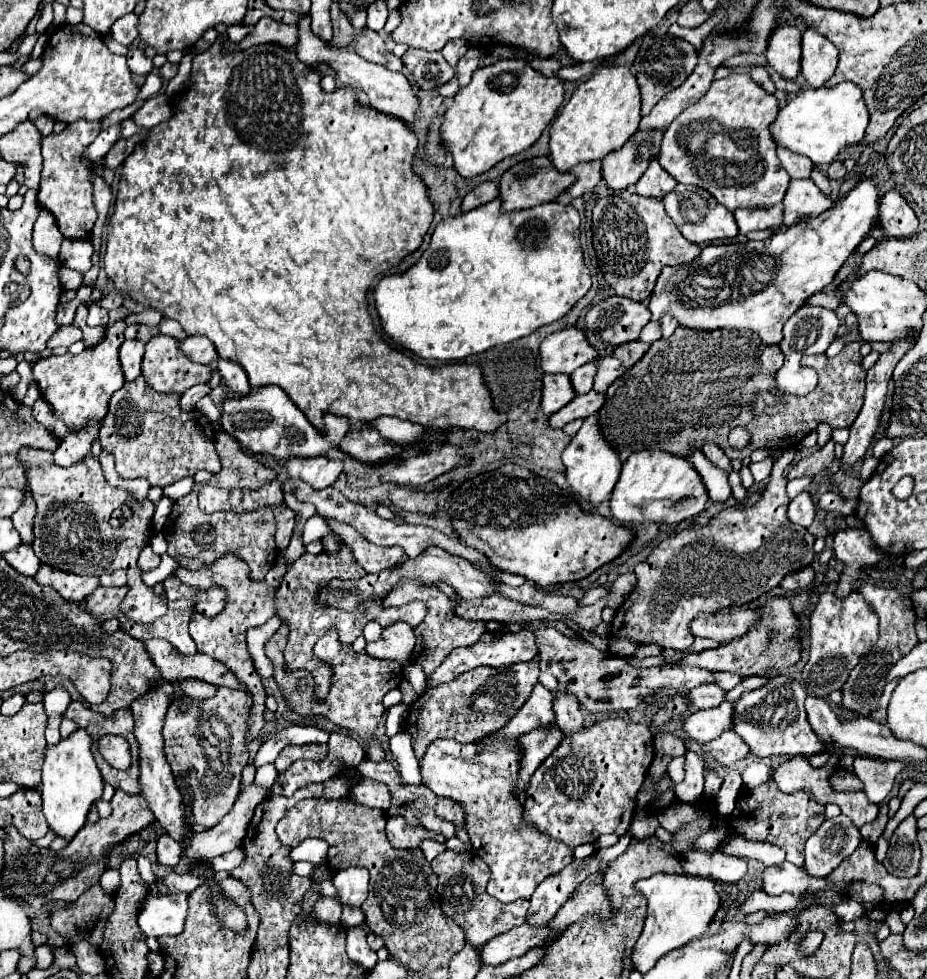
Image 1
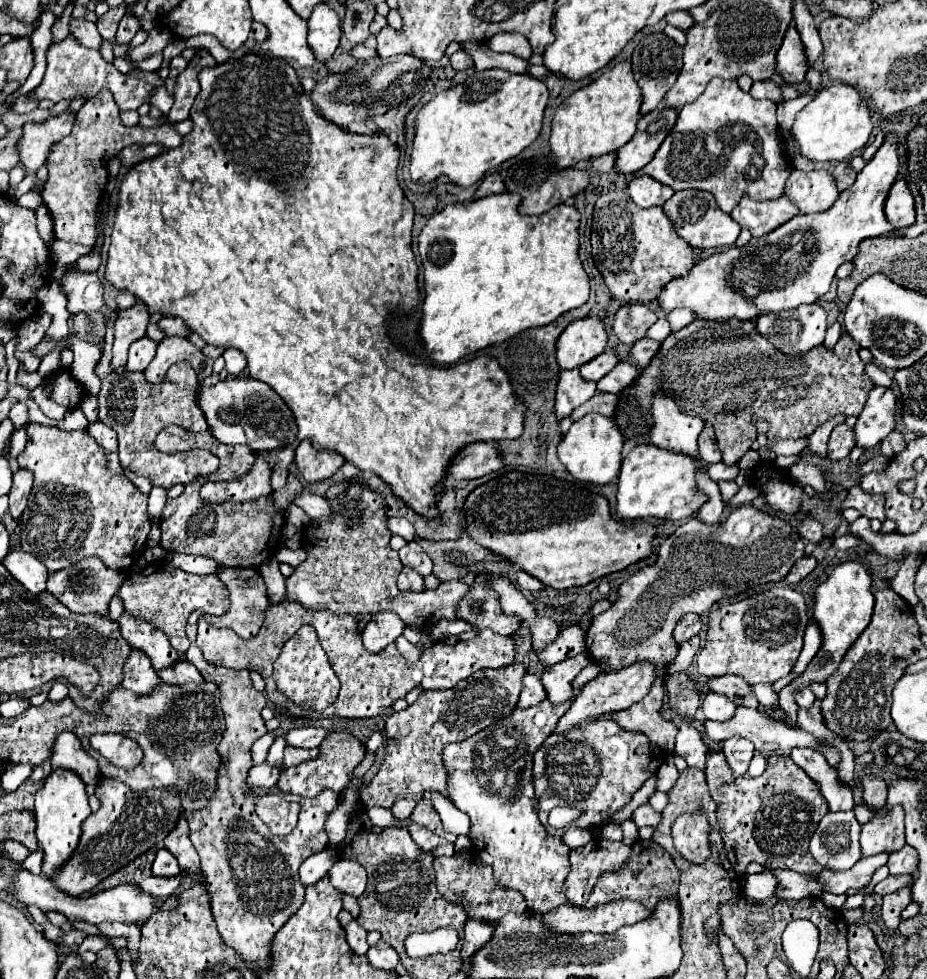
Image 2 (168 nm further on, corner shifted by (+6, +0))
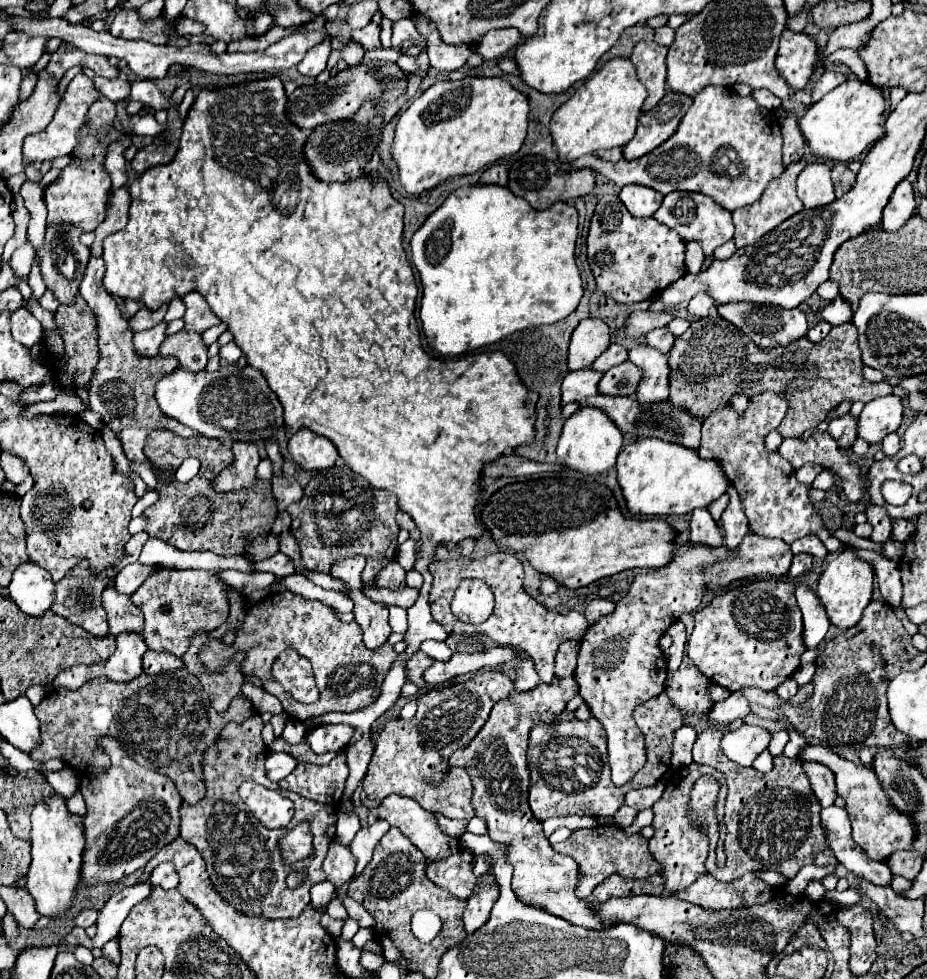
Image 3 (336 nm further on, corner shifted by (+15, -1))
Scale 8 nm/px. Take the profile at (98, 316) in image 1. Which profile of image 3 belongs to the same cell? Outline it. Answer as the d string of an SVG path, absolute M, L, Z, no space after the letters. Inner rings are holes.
M48 226L46 228L46 244L38 252L42 278L48 290L54 292L60 304L72 304L80 292L80 282L86 274L86 266L90 260L90 248L80 244L80 232L72 230L70 226Z

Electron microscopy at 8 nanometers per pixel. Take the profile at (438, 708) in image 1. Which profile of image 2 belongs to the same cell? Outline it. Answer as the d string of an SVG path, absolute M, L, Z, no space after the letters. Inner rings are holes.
M513 663L513 665L501 667L501 669L481 669L481 671L473 673L469 679L461 681L455 689L423 691L419 695L419 699L409 709L393 713L385 725L385 759L383 759L383 765L381 765L379 773L371 779L371 783L361 789L361 803L365 807L379 805L379 807L391 809L391 805L397 797L421 795L425 791L437 791L443 797L449 797L449 793L447 793L449 775L447 775L447 769L441 761L441 747L445 747L447 743L465 741L471 735L479 733L481 729L489 727L493 721L507 717L519 701L523 675L525 675L525 667L521 663Z

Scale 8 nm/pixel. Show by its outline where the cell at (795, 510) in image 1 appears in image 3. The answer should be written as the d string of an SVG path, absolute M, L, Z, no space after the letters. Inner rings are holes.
M808 534L806 538L796 540L796 542L792 544L792 552L794 552L794 554L798 554L798 552L808 552L808 554L818 556L818 558L824 558L824 556L828 554L828 550L826 550L826 546L820 542L820 538L818 538L818 536L812 536L812 534Z

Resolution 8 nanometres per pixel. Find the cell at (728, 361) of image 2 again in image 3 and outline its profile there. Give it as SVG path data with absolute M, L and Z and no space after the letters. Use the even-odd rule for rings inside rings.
M706 316L690 324L690 328L676 338L672 350L668 352L668 368L670 368L670 388L674 388L674 398L684 398L684 410L690 412L698 420L706 420L714 410L726 408L732 402L734 394L744 394L746 398L754 398L766 390L774 390L778 396L786 396L790 408L784 416L784 420L778 426L780 436L784 438L800 438L800 434L808 428L814 428L820 424L828 410L838 406L840 402L870 402L872 396L888 396L892 394L892 386L886 382L868 382L862 378L862 358L860 348L856 342L856 328L846 322L840 326L834 326L830 334L814 344L808 338L800 338L800 342L792 346L780 346L780 348L760 348L756 346L740 328L736 328L732 322L720 318L720 316Z

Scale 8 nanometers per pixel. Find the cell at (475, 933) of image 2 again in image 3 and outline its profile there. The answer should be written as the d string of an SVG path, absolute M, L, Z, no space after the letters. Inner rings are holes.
M480 886L480 890L472 894L464 910L464 930L468 934L476 932L480 926L484 926L484 922L488 922L490 910L496 904L498 894L500 890L496 890L496 886Z

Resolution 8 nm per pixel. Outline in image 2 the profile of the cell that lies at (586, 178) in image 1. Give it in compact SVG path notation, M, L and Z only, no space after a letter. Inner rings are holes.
M607 153L601 157L595 157L595 171L613 171L617 153Z

